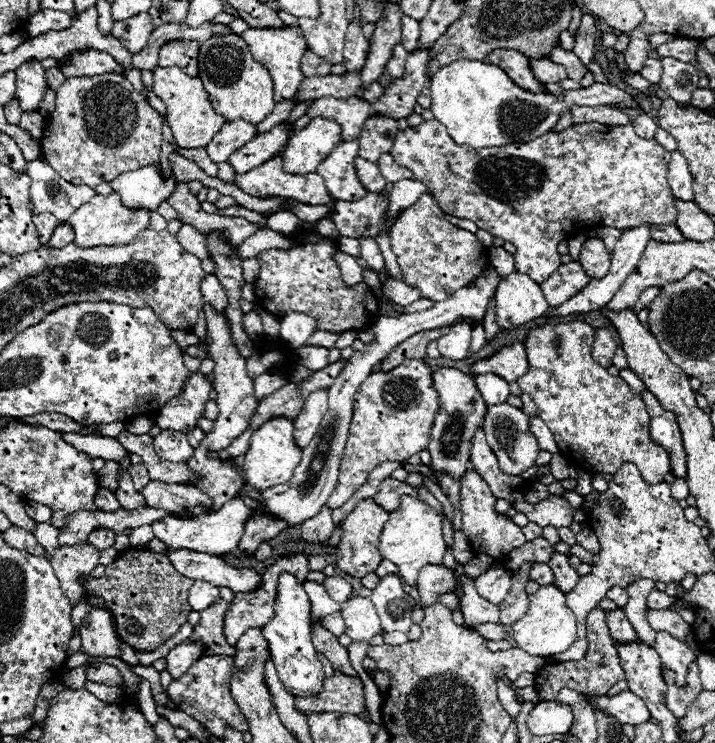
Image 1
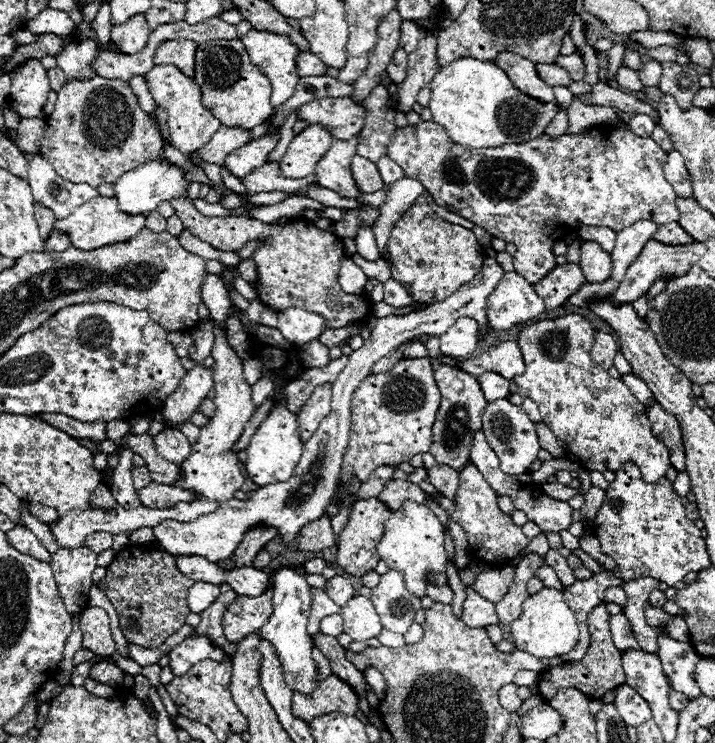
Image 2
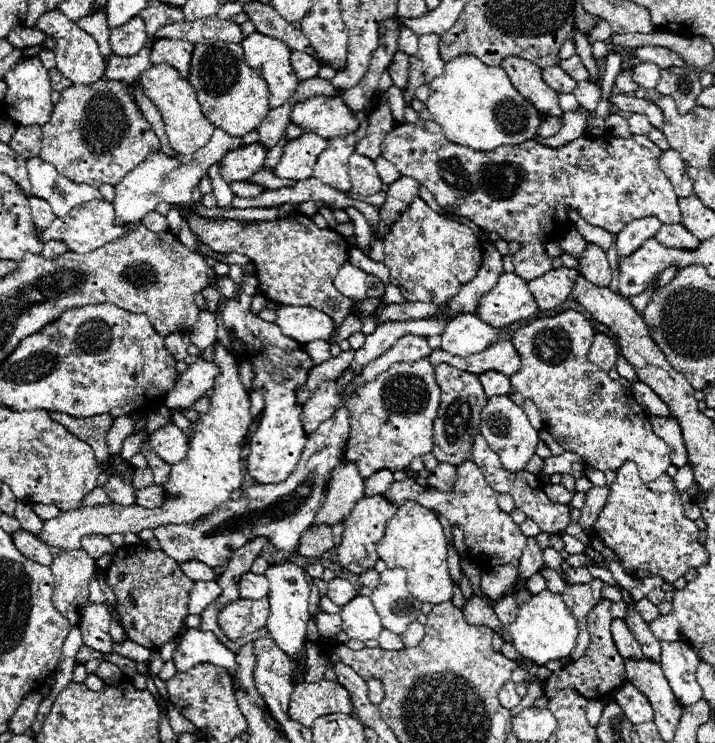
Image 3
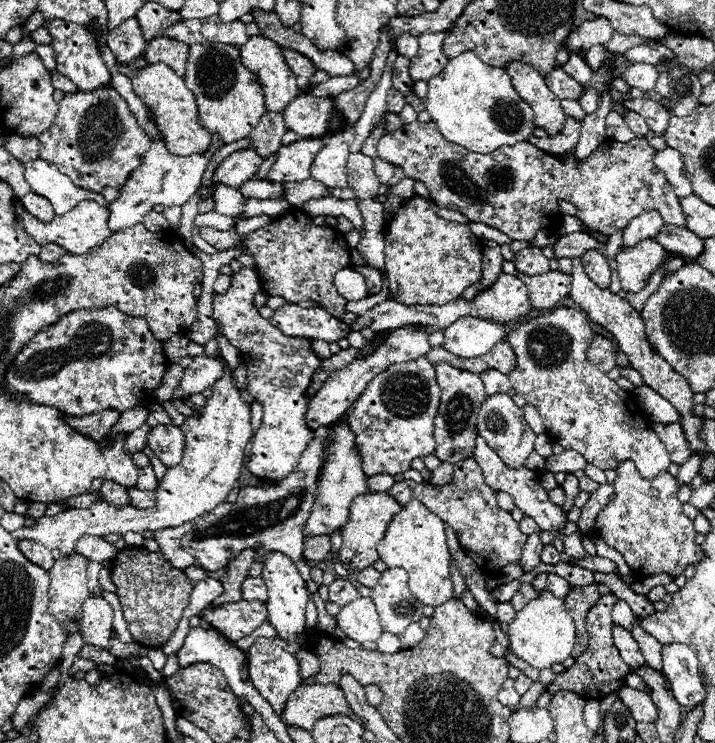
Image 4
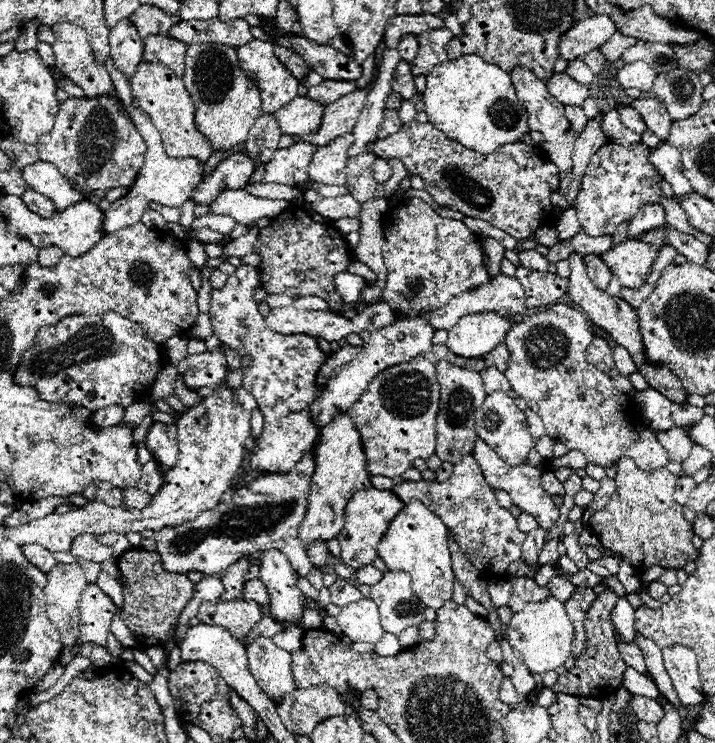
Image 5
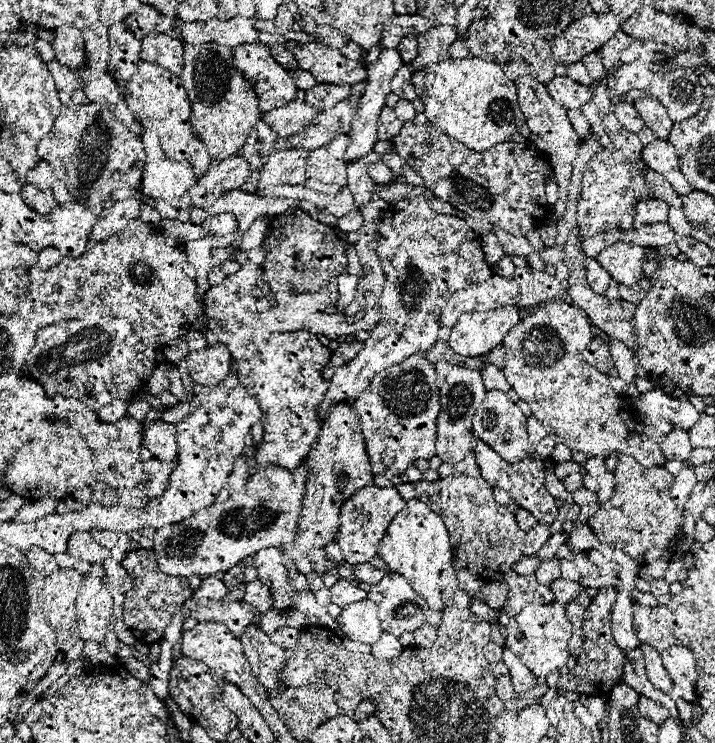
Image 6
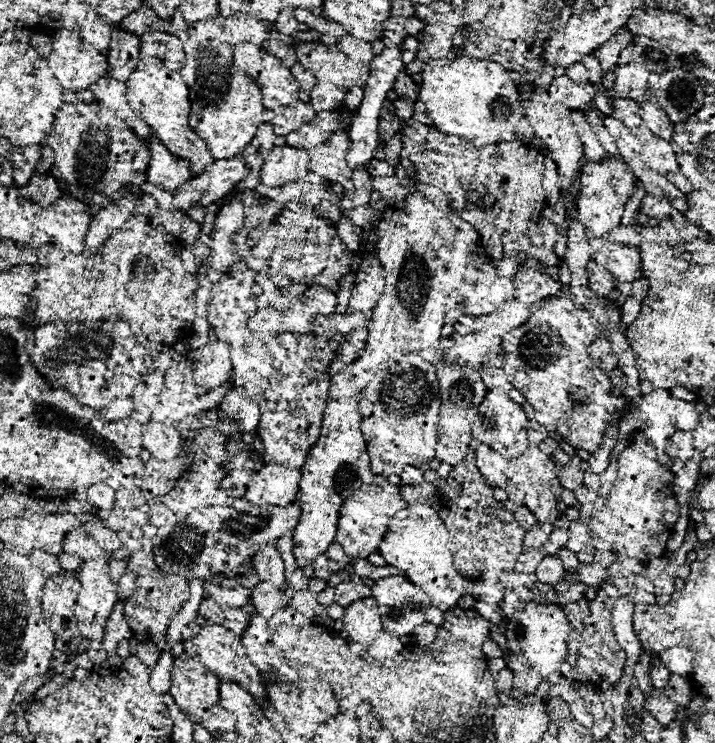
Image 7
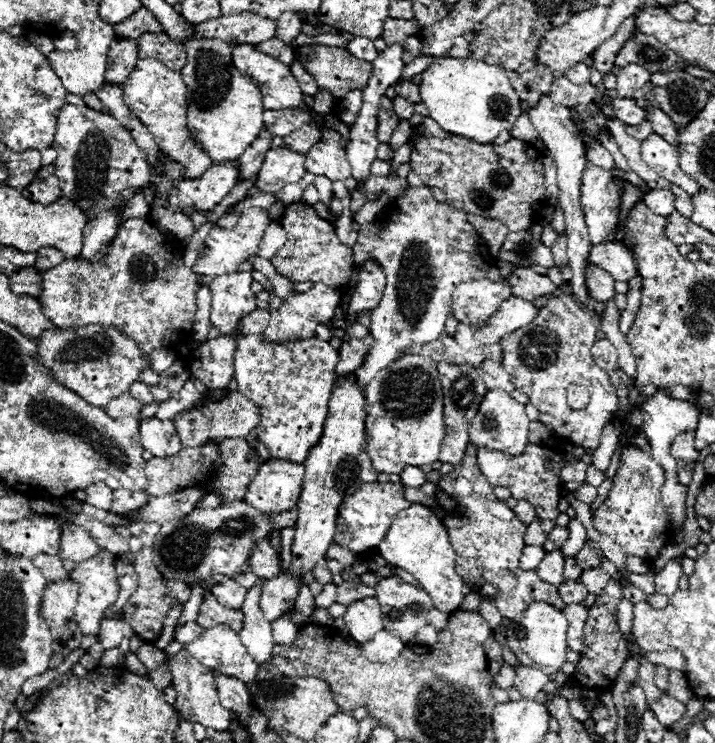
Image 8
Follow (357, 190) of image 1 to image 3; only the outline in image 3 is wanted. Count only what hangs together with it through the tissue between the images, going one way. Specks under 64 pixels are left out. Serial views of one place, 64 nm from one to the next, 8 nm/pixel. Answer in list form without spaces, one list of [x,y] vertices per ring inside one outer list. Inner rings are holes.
[[[354,134],[328,140],[328,148],[316,160],[312,176],[338,192],[350,192],[352,184],[348,176],[348,158],[354,152],[354,146],[356,146]]]

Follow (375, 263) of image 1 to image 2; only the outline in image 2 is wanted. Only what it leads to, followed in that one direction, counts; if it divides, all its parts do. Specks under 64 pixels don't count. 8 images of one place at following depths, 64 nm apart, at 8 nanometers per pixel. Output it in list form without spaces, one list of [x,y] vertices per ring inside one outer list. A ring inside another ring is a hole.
[[[360,226],[360,234],[356,234],[354,240],[356,240],[356,250],[362,258],[366,258],[366,260],[378,260],[380,258],[380,250],[374,242],[370,226]]]

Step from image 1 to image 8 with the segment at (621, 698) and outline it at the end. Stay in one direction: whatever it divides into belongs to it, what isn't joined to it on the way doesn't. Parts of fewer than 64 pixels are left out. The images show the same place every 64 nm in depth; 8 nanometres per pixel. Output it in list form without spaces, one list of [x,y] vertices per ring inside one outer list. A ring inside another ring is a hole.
[[[662,694],[662,698],[658,702],[654,702],[650,706],[650,710],[656,714],[656,718],[660,720],[660,724],[672,726],[674,722],[678,722],[684,716],[686,704],[684,702],[678,702],[676,698],[672,698],[668,694]]]

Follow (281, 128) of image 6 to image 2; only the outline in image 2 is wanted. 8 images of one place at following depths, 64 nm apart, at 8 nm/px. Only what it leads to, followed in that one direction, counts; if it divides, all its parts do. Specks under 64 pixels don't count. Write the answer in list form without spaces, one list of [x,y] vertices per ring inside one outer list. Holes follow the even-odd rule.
[[[316,98],[302,104],[298,120],[306,120],[308,126],[322,124],[336,140],[348,140],[358,136],[364,122],[364,108],[346,98]]]

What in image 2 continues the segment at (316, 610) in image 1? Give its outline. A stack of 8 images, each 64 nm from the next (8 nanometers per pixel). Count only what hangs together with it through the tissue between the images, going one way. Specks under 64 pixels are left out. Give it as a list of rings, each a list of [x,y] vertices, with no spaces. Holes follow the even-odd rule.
[[[312,588],[312,612],[310,612],[310,624],[308,624],[308,634],[314,636],[318,632],[318,624],[324,616],[330,616],[330,614],[336,614],[340,610],[338,604],[334,604],[328,594],[324,590],[318,590],[318,588]]]

